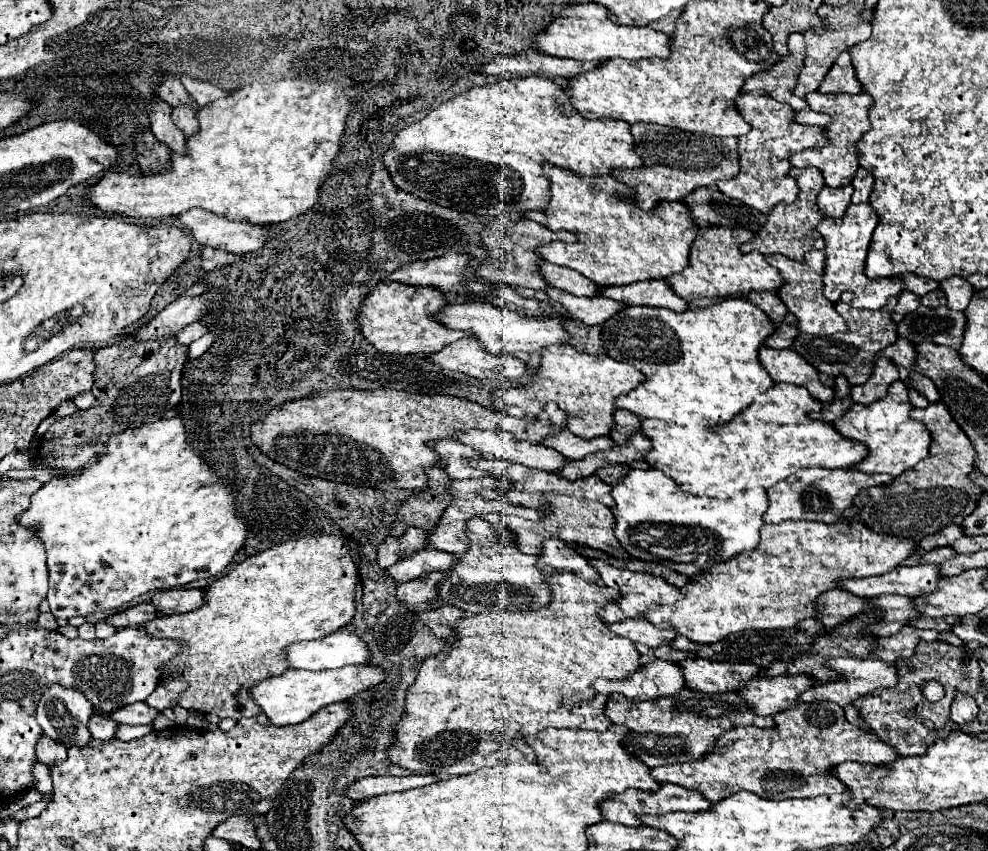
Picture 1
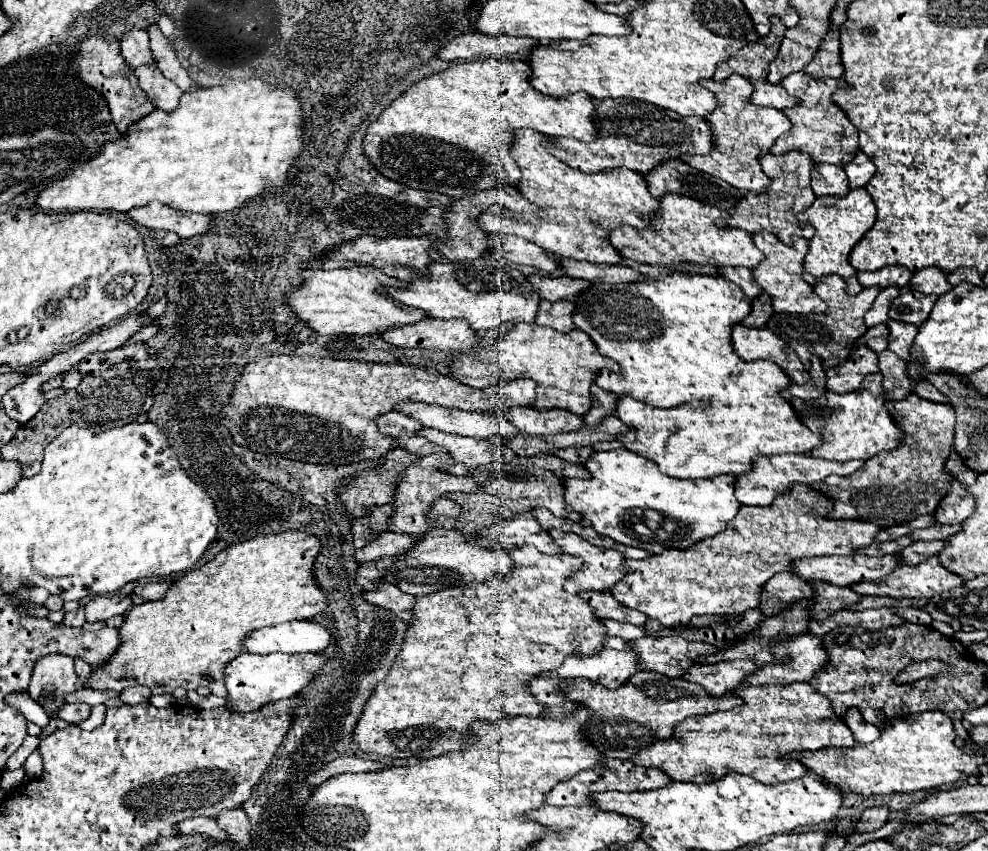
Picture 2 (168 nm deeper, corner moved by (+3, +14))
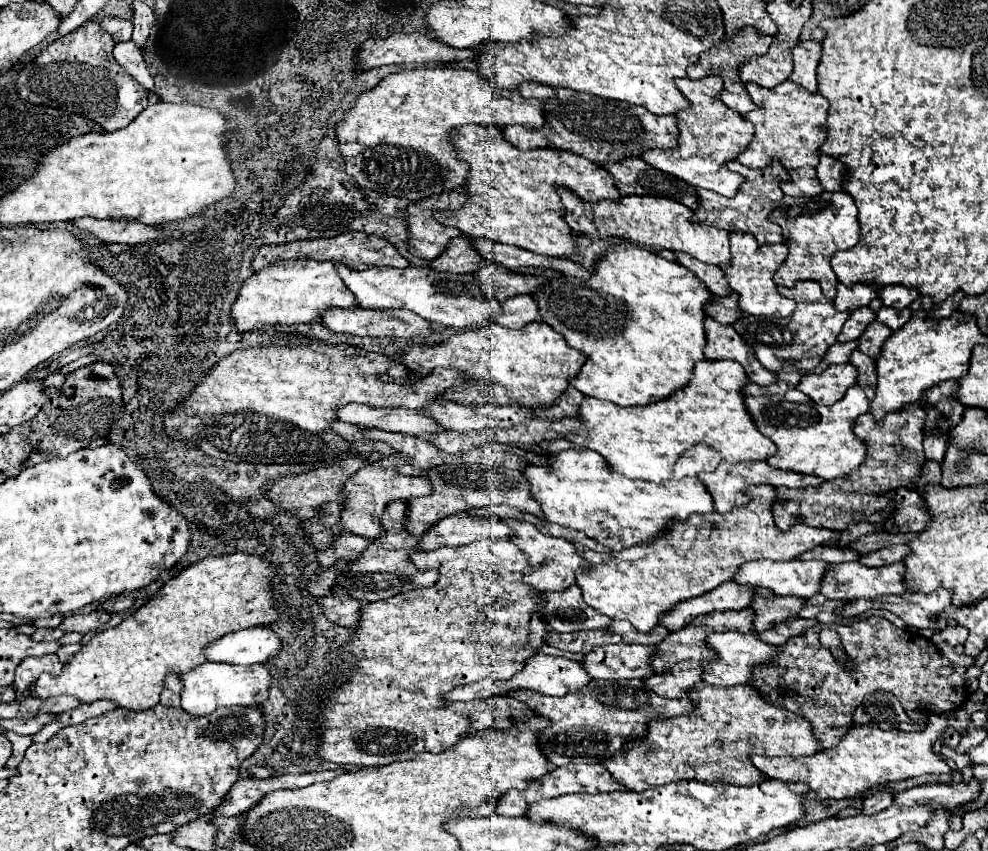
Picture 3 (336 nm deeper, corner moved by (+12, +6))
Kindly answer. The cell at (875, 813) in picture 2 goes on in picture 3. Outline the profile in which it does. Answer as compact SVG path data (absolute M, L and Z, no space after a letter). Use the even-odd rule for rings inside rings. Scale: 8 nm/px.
M874 791L872 795L868 795L864 799L864 805L862 805L862 811L864 815L874 815L874 813L882 813L886 807L892 805L892 793L886 793L886 791Z

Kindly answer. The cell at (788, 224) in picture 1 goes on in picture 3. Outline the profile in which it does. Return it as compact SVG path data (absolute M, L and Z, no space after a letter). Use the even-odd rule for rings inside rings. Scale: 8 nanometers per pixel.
M730 161L728 169L730 171L738 171L740 175L744 175L746 183L738 189L736 197L722 197L718 193L698 189L700 207L694 213L694 221L696 223L710 223L710 225L726 229L726 231L738 229L742 233L750 233L762 245L764 243L784 243L784 239L780 235L782 233L780 227L776 223L772 223L768 217L774 211L774 205L778 205L778 201L782 201L782 197L784 197L784 193L780 189L780 183L786 181L786 177L790 177L788 171L780 163L772 163L772 165L764 167L764 169L750 169L750 167L744 167L738 161Z

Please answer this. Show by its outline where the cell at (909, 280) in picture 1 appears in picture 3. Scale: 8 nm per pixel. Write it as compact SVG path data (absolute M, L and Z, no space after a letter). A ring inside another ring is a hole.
M838 283L838 295L834 299L836 309L840 311L852 311L862 305L868 305L872 299L878 299L880 287L866 285L866 283L854 283L852 287L846 287Z

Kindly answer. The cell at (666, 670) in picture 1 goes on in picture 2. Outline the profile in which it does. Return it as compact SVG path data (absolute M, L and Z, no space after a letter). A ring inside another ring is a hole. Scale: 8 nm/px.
M603 649L595 655L587 657L567 657L559 669L543 671L539 677L559 677L559 679L591 679L607 689L617 689L631 677L635 671L635 657L627 651L615 651L615 649Z

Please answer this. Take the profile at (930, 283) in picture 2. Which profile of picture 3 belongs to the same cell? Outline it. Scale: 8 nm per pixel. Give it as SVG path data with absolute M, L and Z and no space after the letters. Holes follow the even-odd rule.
M884 287L880 291L880 299L884 305L890 305L894 309L910 307L920 297L920 293L914 287Z

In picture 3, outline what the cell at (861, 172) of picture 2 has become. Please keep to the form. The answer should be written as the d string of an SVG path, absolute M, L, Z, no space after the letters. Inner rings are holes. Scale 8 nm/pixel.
M822 155L816 171L824 191L836 192L842 190L844 177L848 173L848 169L846 169L846 165L842 165L842 161L828 157L828 155Z

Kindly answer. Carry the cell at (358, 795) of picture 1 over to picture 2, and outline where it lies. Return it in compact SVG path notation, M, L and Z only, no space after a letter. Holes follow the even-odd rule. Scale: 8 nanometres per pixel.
M341 757L341 759L335 759L331 763L327 763L325 767L321 767L319 771L311 773L309 777L303 779L305 785L309 787L315 787L323 781L327 781L329 777L333 775L339 775L339 773L363 773L363 771L379 771L379 769L385 769L387 765L385 763L379 763L379 761L371 761L371 759L359 759L359 757Z

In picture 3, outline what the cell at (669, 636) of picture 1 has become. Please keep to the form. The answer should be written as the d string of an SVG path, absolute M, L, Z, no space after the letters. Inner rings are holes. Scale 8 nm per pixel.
M578 585L562 593L544 593L546 605L542 607L546 625L554 631L584 631L584 629L608 629L612 625L610 617L602 617L602 613L590 609L586 601L582 601L582 593Z

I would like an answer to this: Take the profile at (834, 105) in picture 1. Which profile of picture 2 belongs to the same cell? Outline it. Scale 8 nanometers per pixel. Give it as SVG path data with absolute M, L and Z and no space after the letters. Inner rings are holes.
M803 71L791 73L779 81L779 85L793 97L799 99L799 105L783 109L787 119L791 121L791 129L783 133L769 149L769 153L789 153L789 151L801 151L807 153L815 163L831 163L845 167L851 157L857 151L857 129L851 125L847 115L831 101L831 95L837 87L845 87L845 81L841 79L827 79L827 81L811 81L811 77L805 77Z

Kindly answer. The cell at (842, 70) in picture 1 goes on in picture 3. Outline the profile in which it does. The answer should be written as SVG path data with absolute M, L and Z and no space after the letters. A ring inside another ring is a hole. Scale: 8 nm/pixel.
M800 41L794 51L794 71L790 81L802 85L806 91L816 93L816 65L820 59L820 43L818 41Z

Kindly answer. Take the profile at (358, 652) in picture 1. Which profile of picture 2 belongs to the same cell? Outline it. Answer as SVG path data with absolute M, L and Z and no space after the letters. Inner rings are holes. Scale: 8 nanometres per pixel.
M291 621L273 627L261 627L251 631L243 639L247 653L319 653L331 643L333 635L313 621Z

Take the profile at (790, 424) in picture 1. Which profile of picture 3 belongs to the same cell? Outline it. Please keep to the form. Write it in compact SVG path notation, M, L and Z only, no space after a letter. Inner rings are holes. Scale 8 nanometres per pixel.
M706 361L702 367L694 369L690 383L682 391L654 405L618 407L610 401L586 397L580 405L580 419L586 423L586 427L578 433L570 433L568 439L584 449L600 453L614 473L646 481L696 477L698 473L714 471L720 461L766 461L766 457L774 455L774 443L770 443L766 435L758 433L754 417L750 417L750 411L746 409L744 387L748 383L750 381L746 381L742 365L736 361Z

